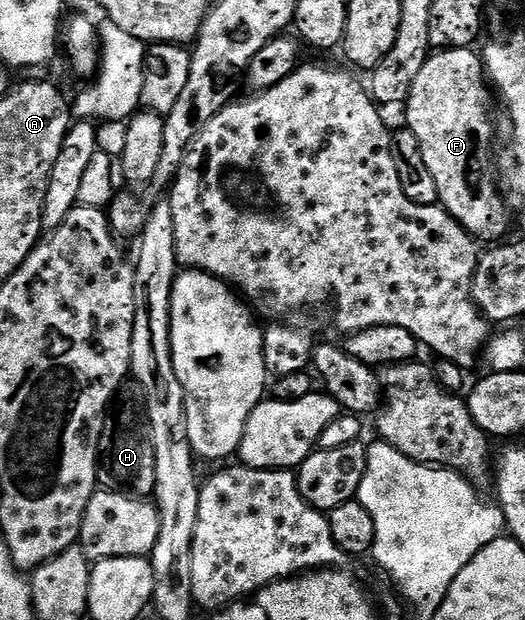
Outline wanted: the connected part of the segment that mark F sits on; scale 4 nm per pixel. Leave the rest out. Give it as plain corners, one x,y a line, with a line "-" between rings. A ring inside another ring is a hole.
454,48
429,53
403,107
406,128
414,132
422,160
434,176
434,184
438,184
439,205
473,239
488,242
484,244
503,239
500,237
508,230
509,214
494,181
492,102
481,55
472,48

